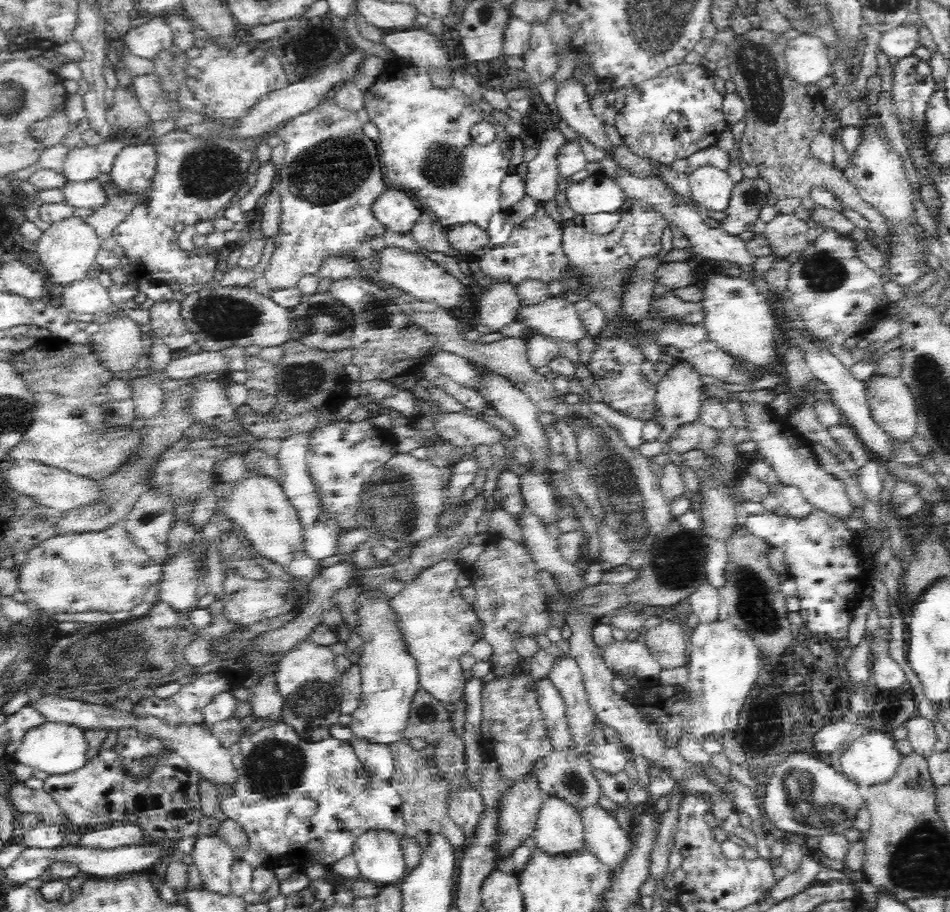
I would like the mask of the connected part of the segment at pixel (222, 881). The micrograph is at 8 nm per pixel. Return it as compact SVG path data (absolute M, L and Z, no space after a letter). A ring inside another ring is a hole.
M196 834L195 845L190 855L198 867L206 891L223 896L233 895L231 870L236 858L222 838L216 834Z

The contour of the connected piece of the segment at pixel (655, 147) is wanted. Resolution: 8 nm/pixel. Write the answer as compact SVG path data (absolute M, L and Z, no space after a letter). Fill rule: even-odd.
M683 63L662 70L656 78L641 82L641 85L627 94L625 105L615 116L614 125L625 143L624 146L635 155L669 165L678 158L688 158L694 152L700 152L717 144L720 134L729 124L723 113L724 96L714 87L712 76L713 73L703 65Z

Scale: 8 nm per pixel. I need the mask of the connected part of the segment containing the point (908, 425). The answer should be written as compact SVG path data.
M886 375L872 376L865 383L868 405L872 410L872 419L878 423L894 440L910 443L918 435L917 425L919 419L916 396L906 386L900 377Z

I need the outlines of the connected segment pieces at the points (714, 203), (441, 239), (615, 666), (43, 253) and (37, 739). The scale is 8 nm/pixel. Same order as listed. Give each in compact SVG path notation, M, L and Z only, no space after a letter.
M704 165L694 169L687 178L694 202L716 212L724 211L729 205L735 184L727 171Z
M422 213L409 233L425 250L455 255L447 239L446 227L433 220L429 214Z
M642 639L616 641L601 655L614 674L623 674L628 678L659 678L663 669Z
M72 217L51 224L37 242L37 251L42 266L50 272L52 282L62 284L64 289L86 278L89 267L95 263L98 249L100 249L98 235L80 217Z
M46 721L42 726L29 730L25 736L24 742L14 754L19 764L46 772L50 776L66 776L88 764L86 750L89 747L85 731L76 725Z

